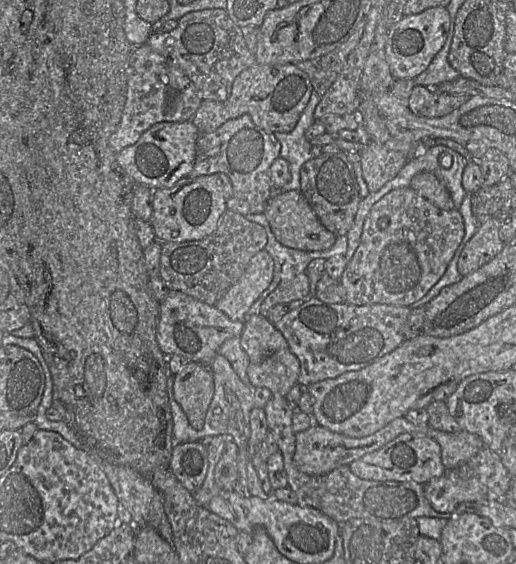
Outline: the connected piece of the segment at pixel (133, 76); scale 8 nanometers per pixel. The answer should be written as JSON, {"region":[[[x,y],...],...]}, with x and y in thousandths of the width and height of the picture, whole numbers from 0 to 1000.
{"region":[[[285,78],[260,82],[246,110],[244,133],[246,165],[236,207],[229,227],[211,246],[211,255],[223,271],[233,270],[246,259],[258,257],[277,234],[304,216],[355,216],[370,213],[391,181],[374,145],[341,119],[326,99],[300,92]]]}

